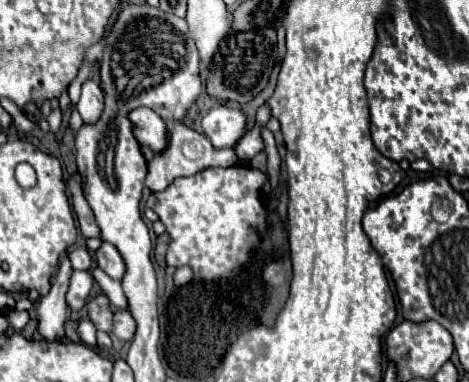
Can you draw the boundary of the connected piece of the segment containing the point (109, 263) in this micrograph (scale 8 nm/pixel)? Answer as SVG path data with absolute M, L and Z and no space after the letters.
M102 241L100 249L94 253L94 257L96 257L98 267L106 275L110 275L112 279L118 279L118 281L122 279L122 275L124 275L124 261L122 261L122 257L120 257L120 253L118 253L118 249L114 245Z

